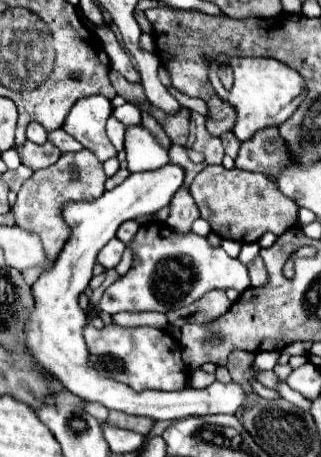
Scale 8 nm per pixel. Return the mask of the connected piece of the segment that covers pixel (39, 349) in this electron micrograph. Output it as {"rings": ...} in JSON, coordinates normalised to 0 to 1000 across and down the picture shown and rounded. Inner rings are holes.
{"rings":[[[520,357],[483,374],[408,379],[377,405],[346,418],[327,418],[296,440],[259,444],[202,444],[196,475],[209,492],[227,501],[215,527],[171,571],[171,589],[153,597],[128,597],[128,606],[103,624],[109,676],[78,711],[84,729],[84,764],[121,786],[121,794],[153,807],[165,821],[184,821],[184,834],[234,864],[259,869],[283,882],[315,882],[333,895],[358,895],[396,908],[464,912],[477,921],[545,921],[595,908],[651,908],[651,904],[732,904],[769,873],[763,851],[745,838],[682,838],[639,851],[576,847],[564,856],[414,856],[389,838],[358,829],[333,829],[308,821],[296,803],[283,803],[271,751],[259,742],[259,716],[271,707],[271,685],[246,672],[240,650],[271,632],[283,615],[283,593],[302,571],[308,545],[346,527],[377,488],[452,470],[477,470],[483,462],[526,449],[539,422],[570,400],[570,370],[545,357]]]}

